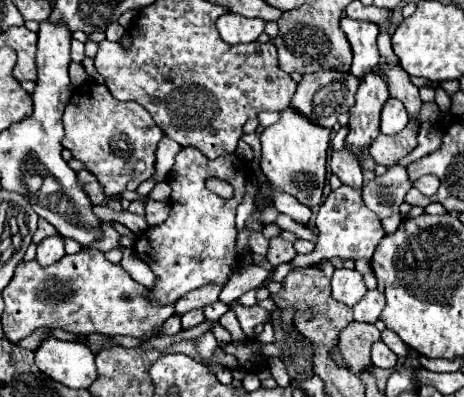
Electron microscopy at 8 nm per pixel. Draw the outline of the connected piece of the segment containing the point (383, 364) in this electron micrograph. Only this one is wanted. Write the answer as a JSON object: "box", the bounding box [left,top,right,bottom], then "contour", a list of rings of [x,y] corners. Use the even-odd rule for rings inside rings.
{"box":[372,340,396,368],"contour":[[[380,340],[372,346],[372,364],[378,368],[394,368],[396,366],[396,356],[392,350],[386,348],[386,344]]]}

